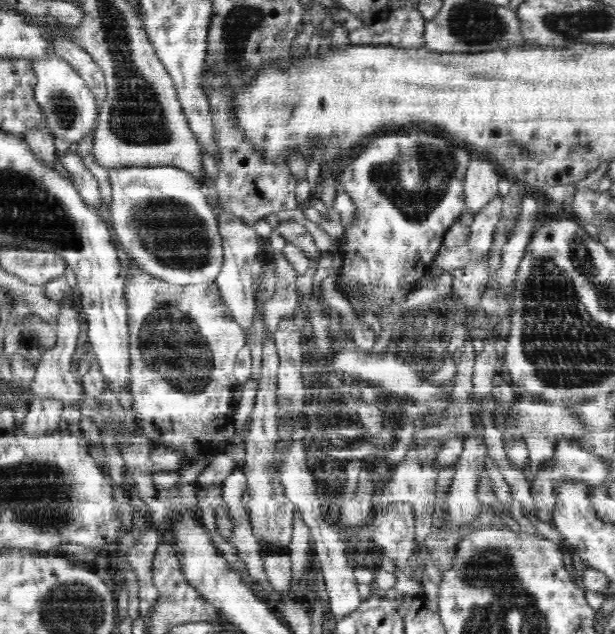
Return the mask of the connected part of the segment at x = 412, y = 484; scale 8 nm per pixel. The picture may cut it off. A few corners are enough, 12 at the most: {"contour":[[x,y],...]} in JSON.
{"contour":[[442,444],[414,445],[378,496],[410,502],[416,554],[432,528]]}

